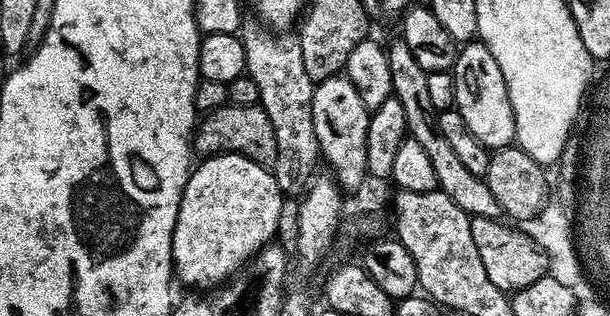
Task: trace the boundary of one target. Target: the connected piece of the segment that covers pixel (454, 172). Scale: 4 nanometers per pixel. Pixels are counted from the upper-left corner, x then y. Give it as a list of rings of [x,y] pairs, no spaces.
[[[396,38],[393,44],[387,45],[388,61],[390,62],[390,82],[392,83],[392,95],[402,102],[402,111],[406,114],[406,126],[408,136],[414,142],[422,145],[422,150],[426,150],[426,158],[430,158],[430,166],[434,170],[434,178],[439,191],[454,202],[469,217],[485,216],[491,220],[497,219],[501,215],[498,202],[494,194],[490,194],[490,186],[483,176],[470,174],[466,166],[454,155],[454,150],[450,150],[450,145],[446,143],[446,138],[436,128],[436,109],[430,106],[430,90],[426,86],[426,78],[429,72],[422,70],[418,62],[414,62],[414,54],[410,54],[410,46],[406,46],[403,38]]]

